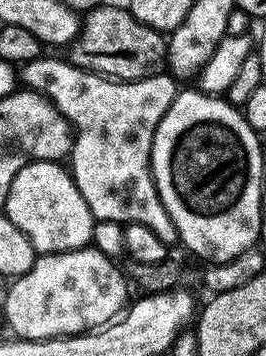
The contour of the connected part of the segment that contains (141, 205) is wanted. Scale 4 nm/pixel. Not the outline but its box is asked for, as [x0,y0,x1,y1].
[21,54,179,246]

